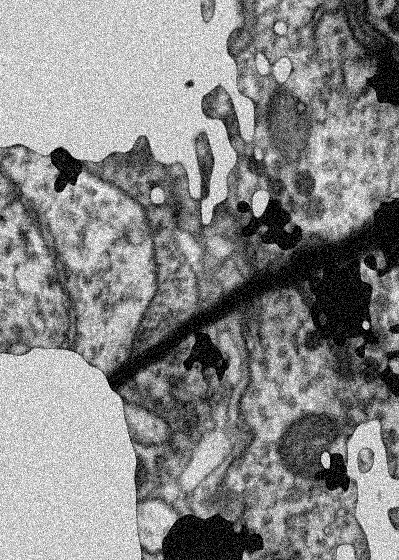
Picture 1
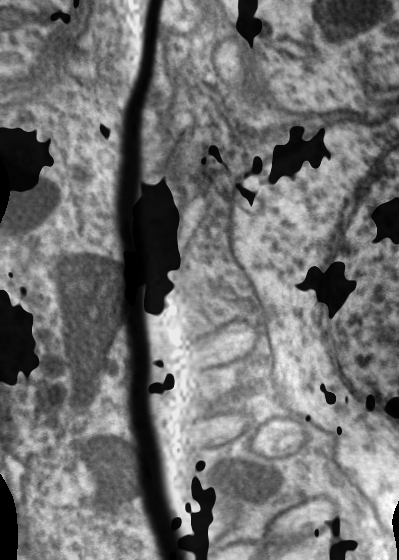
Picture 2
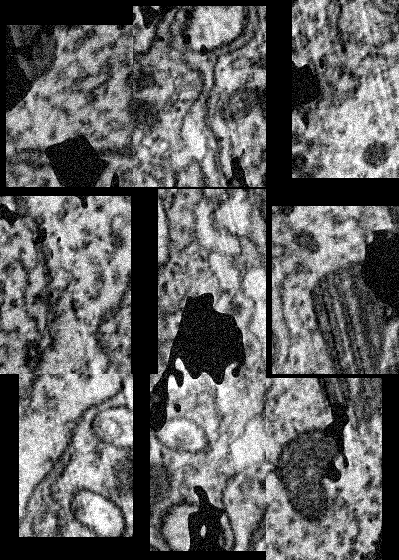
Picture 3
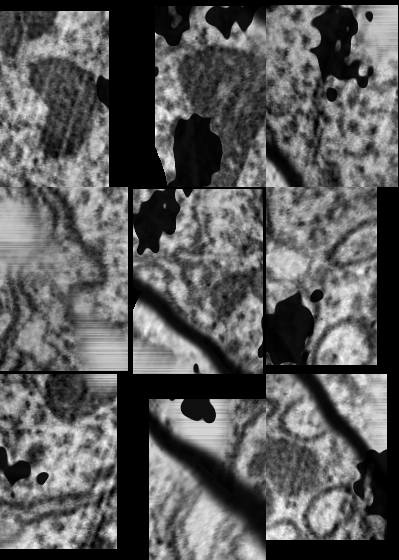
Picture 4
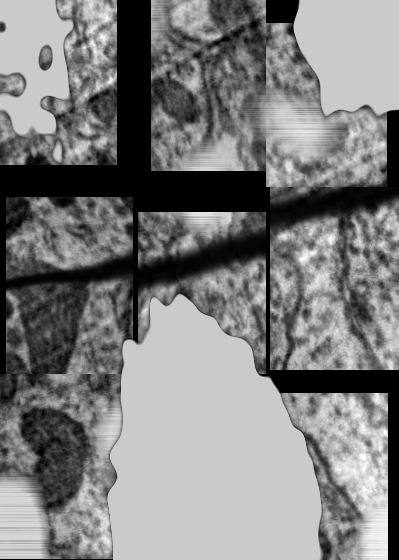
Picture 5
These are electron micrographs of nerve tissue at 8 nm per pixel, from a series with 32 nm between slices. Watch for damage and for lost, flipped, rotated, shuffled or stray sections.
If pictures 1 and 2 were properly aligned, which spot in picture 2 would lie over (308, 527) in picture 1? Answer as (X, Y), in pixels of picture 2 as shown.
(115, 549)

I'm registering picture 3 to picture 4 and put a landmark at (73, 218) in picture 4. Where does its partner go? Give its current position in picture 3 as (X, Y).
(158, 28)

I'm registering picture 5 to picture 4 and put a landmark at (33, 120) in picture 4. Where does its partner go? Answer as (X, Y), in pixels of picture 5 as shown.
(24, 469)

